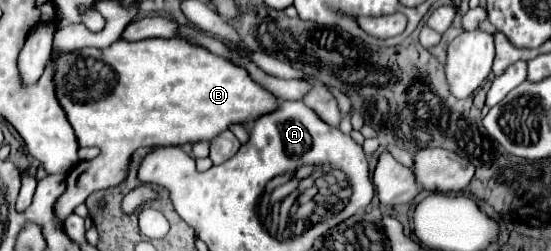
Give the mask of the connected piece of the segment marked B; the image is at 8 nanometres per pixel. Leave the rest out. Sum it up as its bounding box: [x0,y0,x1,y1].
[53,39,277,219]

